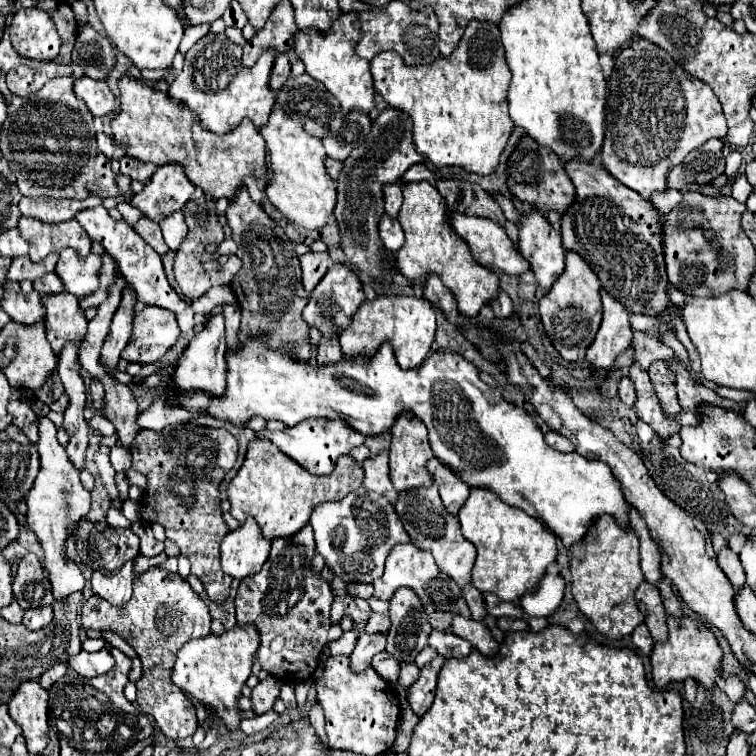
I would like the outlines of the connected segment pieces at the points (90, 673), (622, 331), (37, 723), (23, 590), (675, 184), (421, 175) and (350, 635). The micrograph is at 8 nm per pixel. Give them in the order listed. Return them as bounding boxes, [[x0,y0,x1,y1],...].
[[68,648,114,678],[586,290,632,372],[8,682,48,754],[12,554,54,610],[668,140,724,190],[402,164,436,184],[330,630,358,656]]

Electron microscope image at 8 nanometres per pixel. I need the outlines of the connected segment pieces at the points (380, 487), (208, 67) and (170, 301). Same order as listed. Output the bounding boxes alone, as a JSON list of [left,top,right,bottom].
[[364,452,398,504],[170,34,276,134],[76,206,186,314]]

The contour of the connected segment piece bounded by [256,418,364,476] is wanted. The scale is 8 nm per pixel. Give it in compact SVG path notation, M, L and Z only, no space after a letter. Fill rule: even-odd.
M326 418L298 422L296 426L290 426L290 428L286 426L284 430L276 430L276 432L270 432L264 428L260 432L256 432L256 436L272 440L272 444L276 444L284 454L288 454L292 460L296 460L302 468L306 468L314 476L332 474L340 456L346 456L346 454L350 454L352 448L364 444L362 434L352 432L350 426L342 426L342 422L334 422L334 420L326 420Z

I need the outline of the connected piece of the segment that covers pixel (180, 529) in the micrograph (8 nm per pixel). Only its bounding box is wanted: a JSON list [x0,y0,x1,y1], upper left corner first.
[130,424,236,604]

